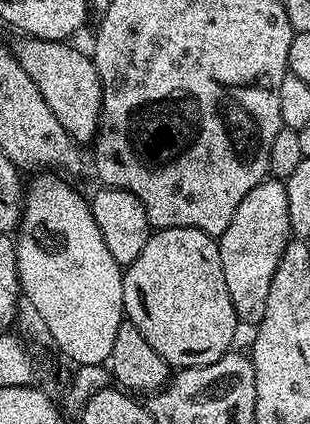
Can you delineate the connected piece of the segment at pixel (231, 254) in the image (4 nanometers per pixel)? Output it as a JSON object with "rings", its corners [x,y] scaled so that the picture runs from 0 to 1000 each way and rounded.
{"rings":[[[858,422],[810,441],[784,460],[784,479],[758,488],[758,507],[745,507],[745,526],[732,526],[732,545],[706,564],[719,658],[732,658],[732,696],[745,696],[768,759],[794,757],[803,771],[823,771],[848,752],[861,696],[874,696],[874,658],[887,658],[900,611],[935,566],[916,425]]]}

